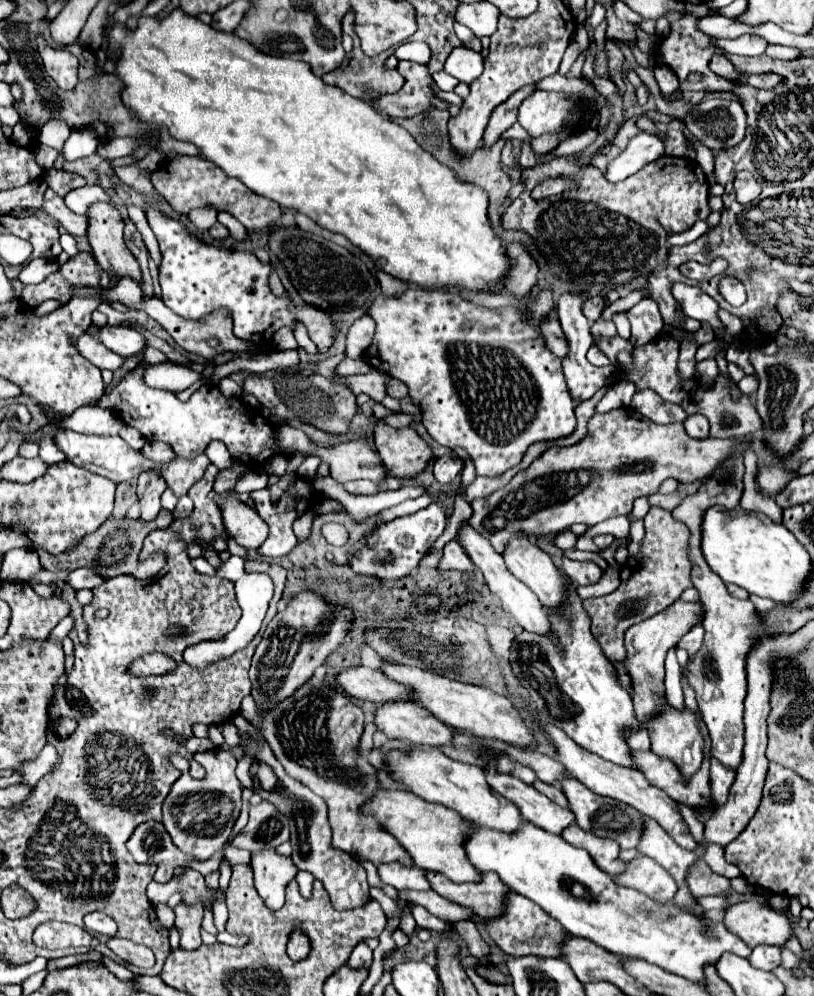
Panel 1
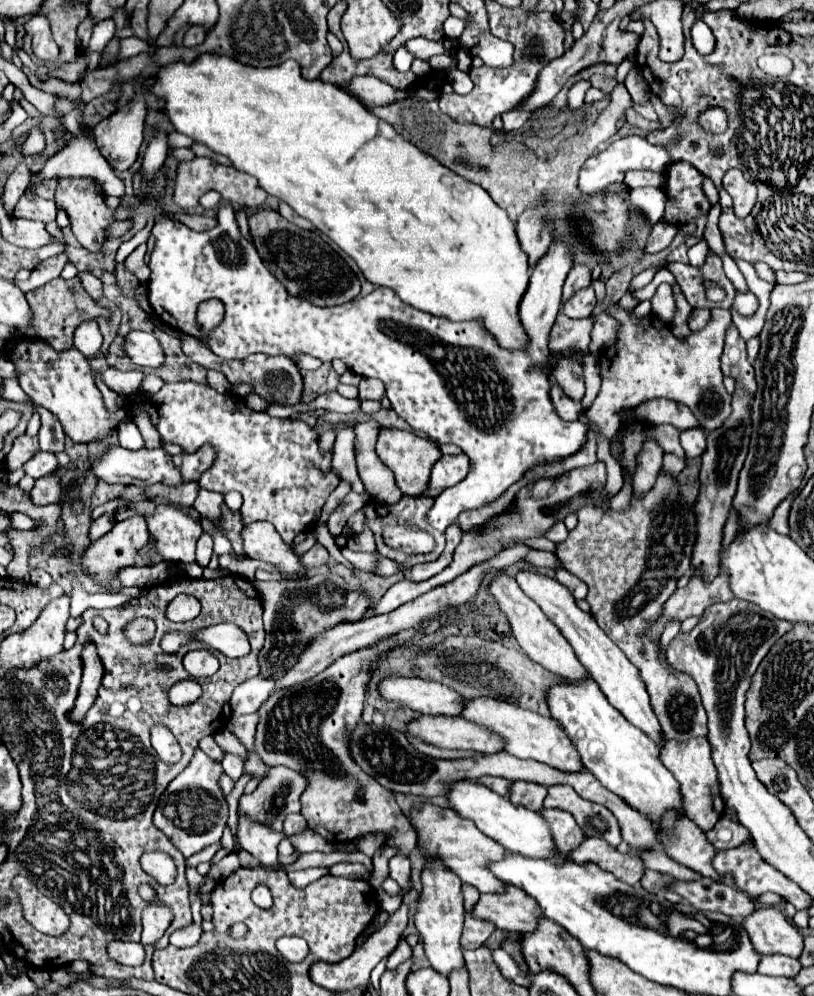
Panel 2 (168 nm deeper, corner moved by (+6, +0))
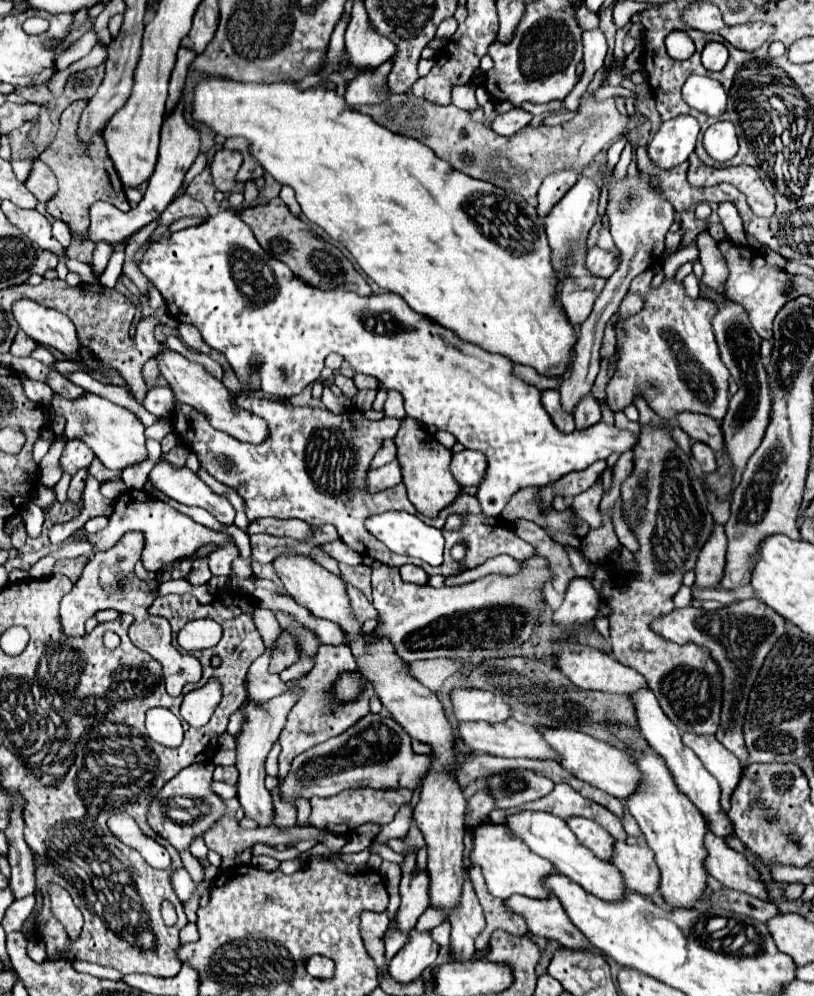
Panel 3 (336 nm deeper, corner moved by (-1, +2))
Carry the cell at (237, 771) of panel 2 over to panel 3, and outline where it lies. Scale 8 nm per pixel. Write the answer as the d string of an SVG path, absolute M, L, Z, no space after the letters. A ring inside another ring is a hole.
M212 780L210 788L212 788L212 792L218 794L220 798L232 798L232 796L236 796L236 786L232 788L232 786L227 786L224 782Z

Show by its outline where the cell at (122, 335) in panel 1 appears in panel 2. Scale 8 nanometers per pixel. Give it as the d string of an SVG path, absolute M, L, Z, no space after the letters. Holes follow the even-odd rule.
M129 332L123 338L123 352L137 364L137 366L161 366L163 352L157 338L149 332Z

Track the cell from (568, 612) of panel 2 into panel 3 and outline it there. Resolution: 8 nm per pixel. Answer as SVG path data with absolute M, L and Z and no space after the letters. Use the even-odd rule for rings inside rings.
M650 688L638 690L638 694L632 694L630 698L632 698L634 706L636 706L636 714L638 714L638 722L640 722L642 736L652 746L652 750L658 752L658 756L664 758L664 762L666 762L666 766L668 766L668 770L670 770L670 774L674 778L674 784L700 810L700 814L704 816L704 820L708 824L708 830L712 834L716 834L718 838L728 838L730 834L734 834L734 826L732 826L728 814L720 806L720 786L718 786L716 778L708 770L704 770L704 766L698 760L698 756L690 748L686 748L682 744L680 730L666 718L666 714L662 712L662 708L660 708L658 700L654 698L652 690Z

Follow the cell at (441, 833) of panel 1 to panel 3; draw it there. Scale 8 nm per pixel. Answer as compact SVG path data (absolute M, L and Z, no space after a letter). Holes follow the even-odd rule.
M486 824L474 830L474 850L470 854L472 864L482 866L488 890L492 896L508 900L512 894L522 894L528 898L550 898L552 892L546 886L546 878L558 874L558 870L542 856L534 854L522 840L518 840L508 826Z

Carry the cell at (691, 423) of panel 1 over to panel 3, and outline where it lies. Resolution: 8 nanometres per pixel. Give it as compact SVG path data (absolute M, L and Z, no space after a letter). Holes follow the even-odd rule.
M696 442L692 446L692 452L694 452L694 458L700 464L702 472L714 472L716 470L716 456L714 456L714 450L710 450L710 446Z

